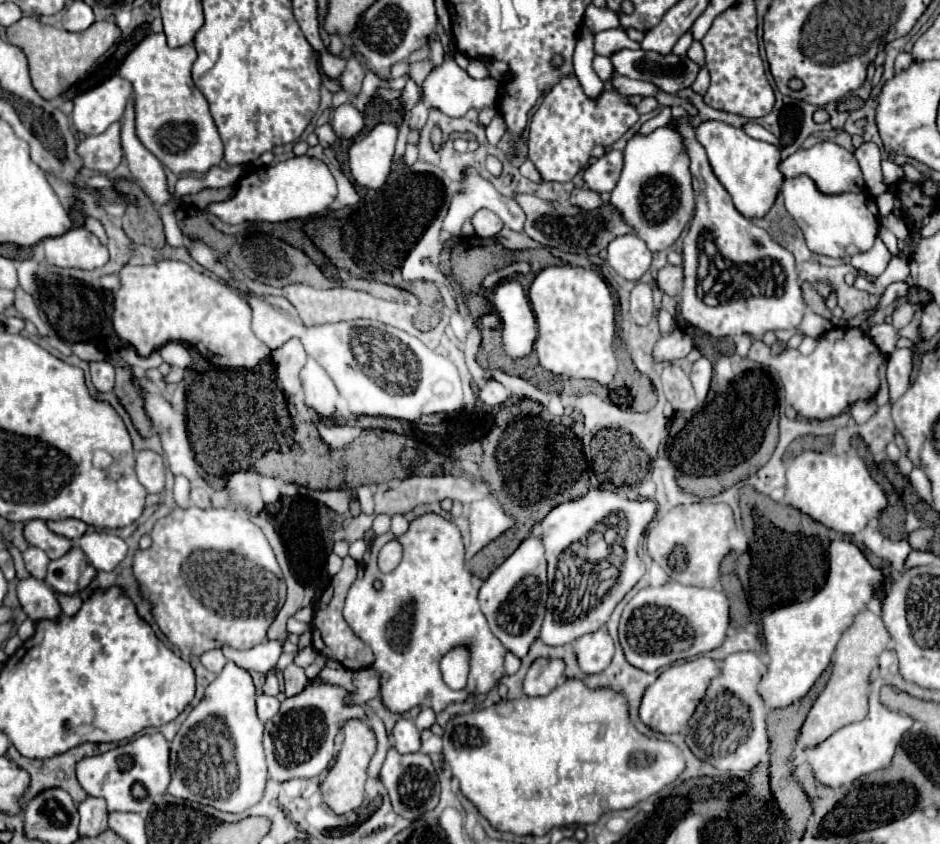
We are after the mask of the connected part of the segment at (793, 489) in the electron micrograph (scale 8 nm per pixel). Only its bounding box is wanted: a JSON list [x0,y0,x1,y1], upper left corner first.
[785,452,887,536]

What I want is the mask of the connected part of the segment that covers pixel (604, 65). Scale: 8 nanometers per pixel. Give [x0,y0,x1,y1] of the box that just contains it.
[592,55,613,81]

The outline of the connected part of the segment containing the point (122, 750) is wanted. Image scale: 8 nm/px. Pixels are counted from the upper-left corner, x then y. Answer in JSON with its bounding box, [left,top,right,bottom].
[77,734,169,814]

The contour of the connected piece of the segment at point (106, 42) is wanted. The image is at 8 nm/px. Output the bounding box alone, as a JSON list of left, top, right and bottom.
[7,16,121,100]

